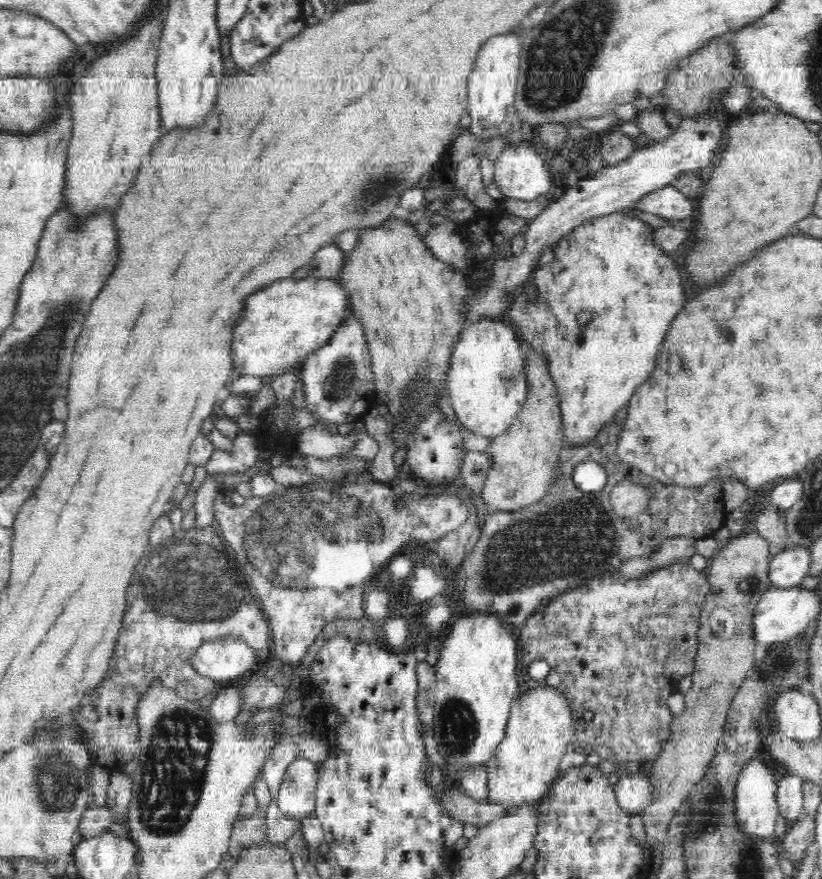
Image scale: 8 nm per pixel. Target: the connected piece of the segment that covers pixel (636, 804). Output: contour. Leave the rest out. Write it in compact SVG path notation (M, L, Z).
M631 772L627 776L621 776L614 785L614 794L620 808L626 813L638 813L650 800L648 779L641 772L638 774Z

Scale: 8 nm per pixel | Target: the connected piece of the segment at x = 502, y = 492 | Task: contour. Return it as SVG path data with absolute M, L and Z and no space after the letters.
M524 346L526 398L515 426L491 440L486 454L491 459L482 498L496 511L512 511L538 503L554 478L554 468L563 450L562 422L557 388L550 374L549 358L543 348Z

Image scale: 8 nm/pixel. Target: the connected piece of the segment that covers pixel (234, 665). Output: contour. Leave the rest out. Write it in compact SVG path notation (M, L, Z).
M222 634L205 642L193 658L194 668L215 681L232 680L257 662L258 650L241 635Z

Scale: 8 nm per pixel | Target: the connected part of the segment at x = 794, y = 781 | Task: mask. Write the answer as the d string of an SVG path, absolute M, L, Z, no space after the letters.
M787 773L776 782L776 804L781 816L791 824L803 813L805 779L797 773Z

